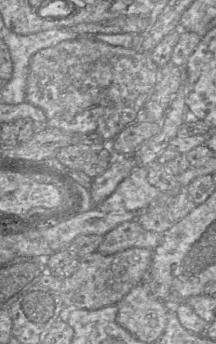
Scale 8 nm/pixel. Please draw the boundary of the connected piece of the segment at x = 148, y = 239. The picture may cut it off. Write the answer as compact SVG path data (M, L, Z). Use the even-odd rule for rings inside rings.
M137 220L124 222L103 236L97 251L102 255L112 255L129 248L153 250L158 246L161 234L145 230Z

